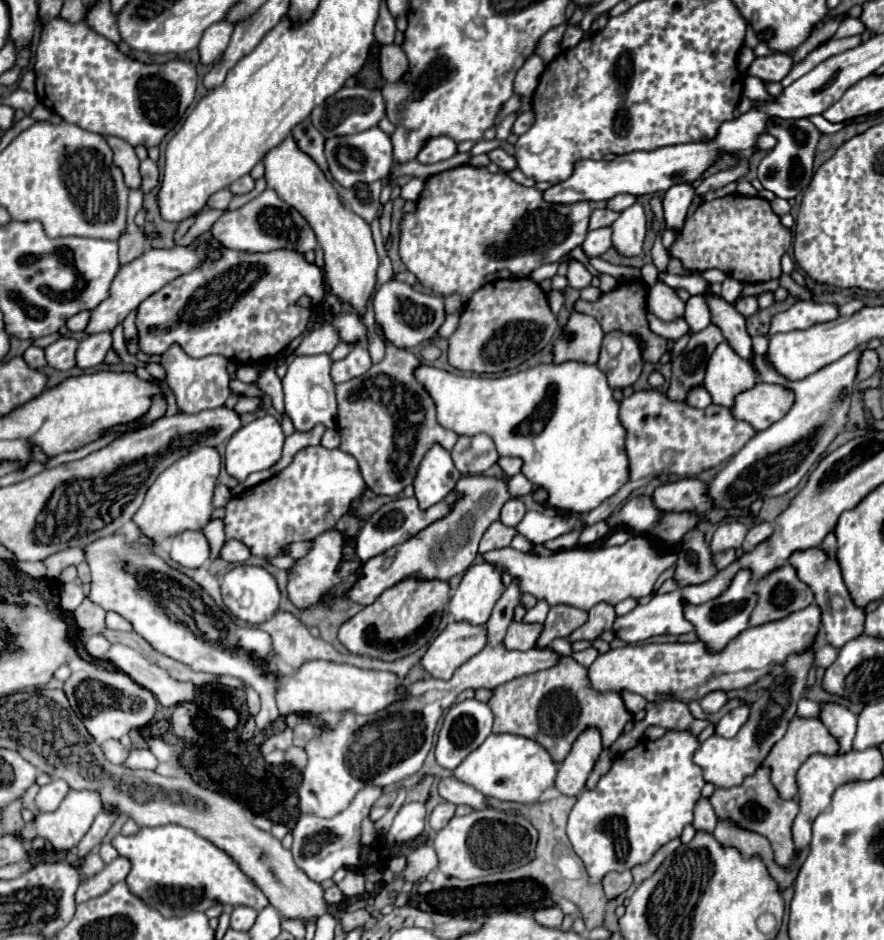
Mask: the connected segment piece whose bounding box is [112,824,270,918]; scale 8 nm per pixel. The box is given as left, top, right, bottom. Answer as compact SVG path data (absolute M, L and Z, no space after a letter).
M166 824L142 828L136 836L126 838L118 834L112 844L120 856L130 858L132 862L132 870L126 878L128 888L166 918L194 910L204 912L214 904L250 906L256 910L270 904L254 880L248 878L224 850L184 826Z

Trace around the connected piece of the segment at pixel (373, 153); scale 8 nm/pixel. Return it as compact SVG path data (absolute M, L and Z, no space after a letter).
M378 126L372 130L364 130L360 134L334 136L326 140L326 160L328 160L328 170L332 178L344 188L354 186L356 182L384 180L392 172L392 164L394 164L392 142L390 142L390 136L384 134Z

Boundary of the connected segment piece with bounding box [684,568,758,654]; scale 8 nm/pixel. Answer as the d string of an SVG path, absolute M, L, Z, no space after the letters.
M740 568L732 578L730 586L714 600L708 600L706 604L698 604L698 606L684 602L684 616L686 620L692 622L698 640L708 648L708 652L712 654L722 652L734 638L738 638L748 628L750 614L758 602L758 594L748 588L750 582L752 582L752 572L748 568Z

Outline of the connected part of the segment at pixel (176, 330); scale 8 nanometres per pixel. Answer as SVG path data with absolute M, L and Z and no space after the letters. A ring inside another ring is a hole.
M210 232L196 236L194 242L190 244L190 248L198 246L210 246L214 250L220 250L220 258L204 260L202 266L174 278L138 306L136 328L138 328L138 344L144 354L162 356L172 344L178 344L190 358L220 354L238 364L262 362L264 358L272 360L278 354L282 354L288 348L288 344L308 328L314 308L320 306L320 302L326 296L324 270L318 264L308 262L302 252L296 250L238 252L224 248L220 240L216 240ZM302 296L310 298L310 306L300 304Z

